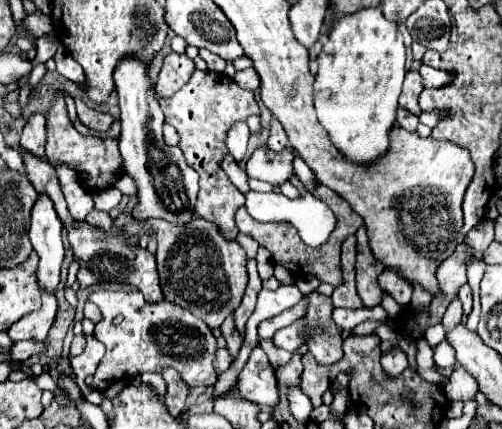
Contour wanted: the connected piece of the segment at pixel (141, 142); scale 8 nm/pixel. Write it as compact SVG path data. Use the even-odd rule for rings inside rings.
M123 57L113 73L113 81L115 81L115 91L119 95L119 107L121 107L121 137L119 137L119 151L123 157L123 173L131 175L139 187L137 193L137 207L133 209L133 215L137 219L149 219L149 217L159 217L159 219L167 219L171 223L187 223L193 215L193 207L195 207L195 199L197 199L197 191L199 191L199 175L185 163L185 157L181 153L179 147L167 147L161 135L161 125L163 125L163 111L159 107L159 101L155 97L155 85L149 77L149 65L143 63L141 59L135 57ZM149 147L159 147L161 151L167 153L167 159L171 163L175 163L183 175L185 181L185 193L187 193L187 207L181 211L171 211L169 207L163 205L161 197L157 195L157 189L153 185L153 161L149 157Z

